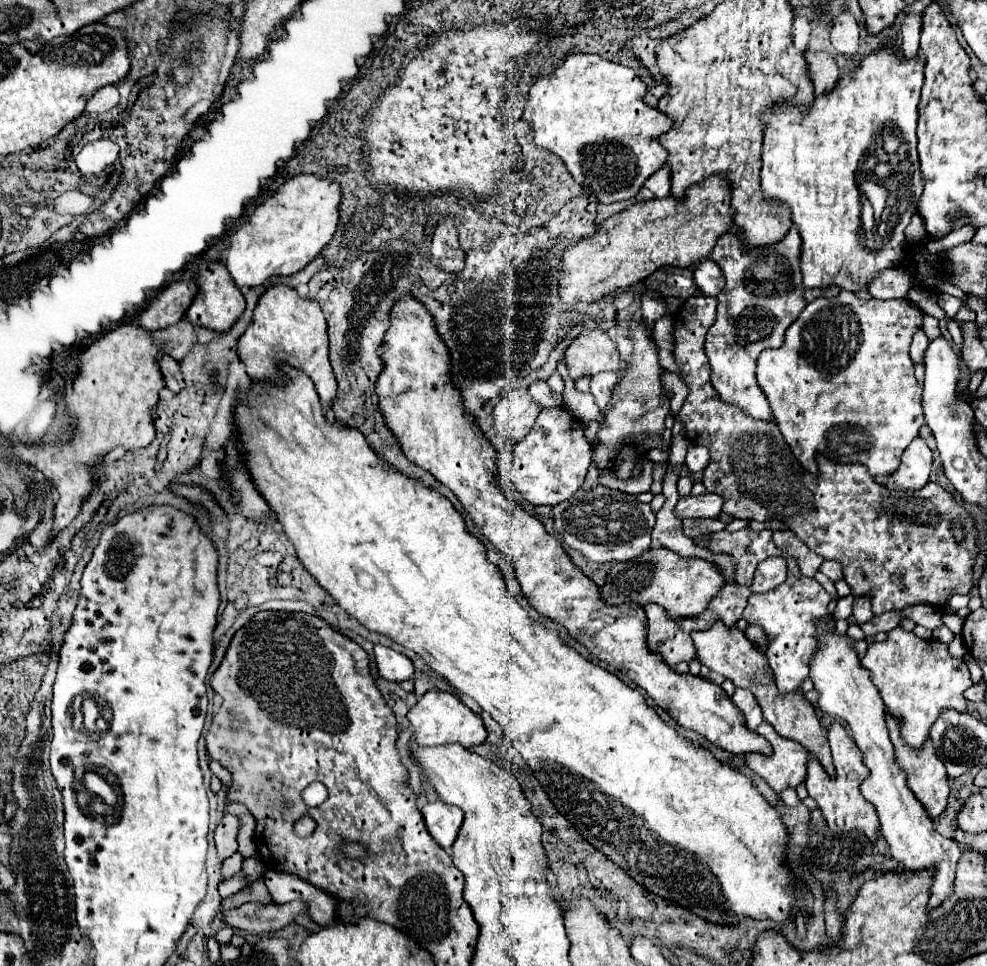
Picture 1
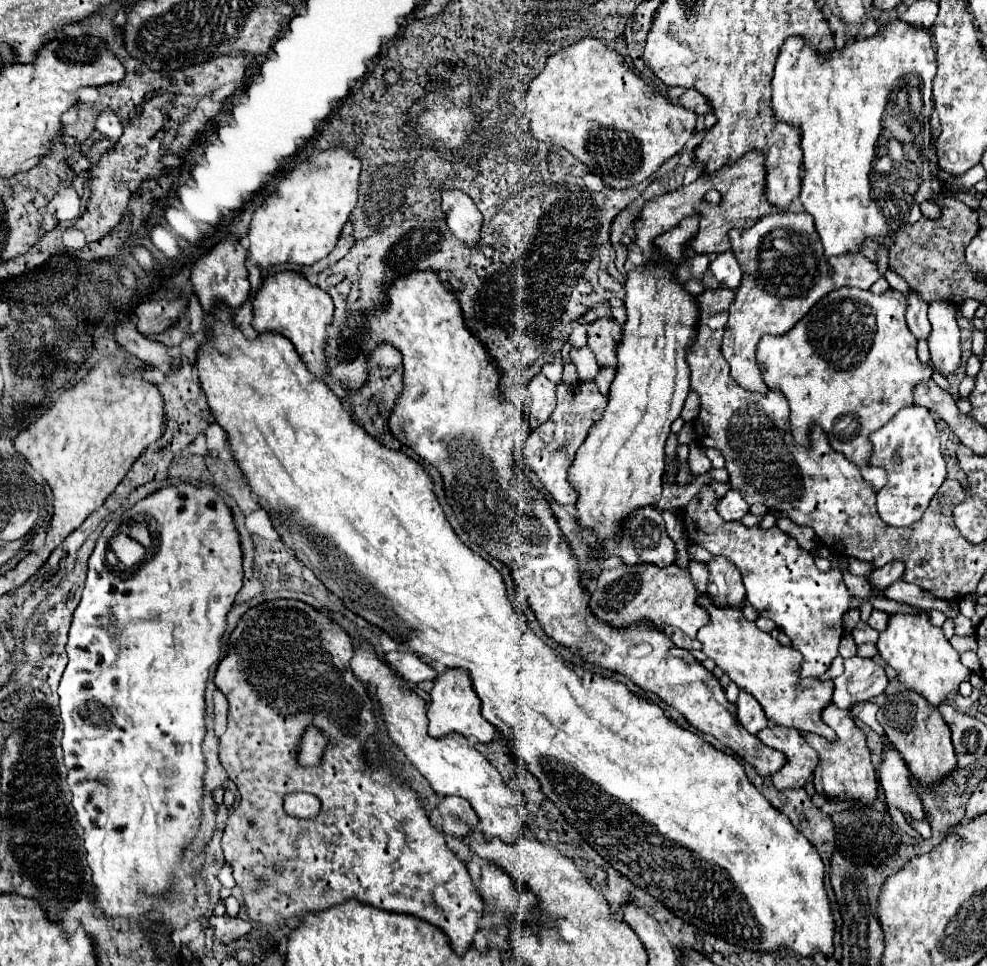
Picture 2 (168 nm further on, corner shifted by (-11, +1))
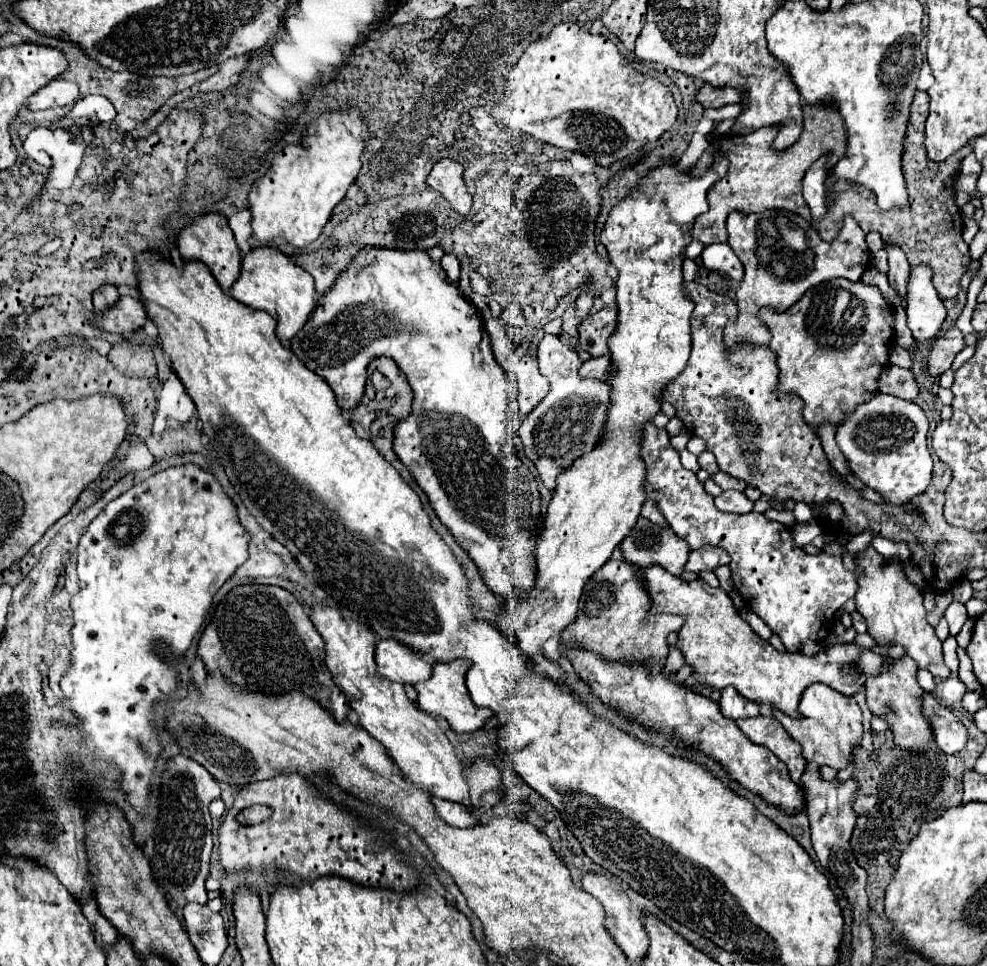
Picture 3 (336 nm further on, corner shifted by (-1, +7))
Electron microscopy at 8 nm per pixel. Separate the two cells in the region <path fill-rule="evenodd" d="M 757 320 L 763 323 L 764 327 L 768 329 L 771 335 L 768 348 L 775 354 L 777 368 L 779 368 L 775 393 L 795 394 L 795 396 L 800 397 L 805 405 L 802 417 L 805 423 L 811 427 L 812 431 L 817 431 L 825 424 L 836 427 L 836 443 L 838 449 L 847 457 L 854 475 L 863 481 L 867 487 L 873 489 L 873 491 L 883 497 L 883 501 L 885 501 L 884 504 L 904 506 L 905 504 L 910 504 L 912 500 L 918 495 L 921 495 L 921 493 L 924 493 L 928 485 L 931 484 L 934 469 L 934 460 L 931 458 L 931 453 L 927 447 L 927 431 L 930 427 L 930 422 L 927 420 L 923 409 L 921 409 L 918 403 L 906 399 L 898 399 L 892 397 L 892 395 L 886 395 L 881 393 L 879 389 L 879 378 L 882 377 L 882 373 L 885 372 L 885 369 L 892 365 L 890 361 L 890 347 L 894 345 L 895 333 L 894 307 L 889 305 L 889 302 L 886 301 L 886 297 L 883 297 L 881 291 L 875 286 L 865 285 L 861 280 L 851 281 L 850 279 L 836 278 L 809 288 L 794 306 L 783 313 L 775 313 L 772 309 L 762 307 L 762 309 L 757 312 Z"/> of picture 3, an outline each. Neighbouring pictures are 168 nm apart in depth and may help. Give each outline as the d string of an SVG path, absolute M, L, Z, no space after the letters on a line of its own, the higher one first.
M845 278L832 279L809 288L794 306L783 313L775 313L772 309L762 307L762 309L757 312L757 320L763 323L764 327L768 329L768 332L771 335L768 348L775 354L777 368L779 368L778 383L775 393L795 394L795 396L800 397L805 405L802 417L805 420L805 423L811 427L812 431L817 431L825 424L833 425L833 427L838 428L855 412L855 409L858 408L859 405L868 403L874 396L881 394L879 389L879 378L882 377L882 373L885 372L885 369L892 365L890 361L890 347L891 345L894 345L895 317L894 307L889 305L889 302L886 301L886 297L883 297L881 291L877 287L865 285L861 280L851 281L850 279Z
M881 393L874 396L868 403L859 405L855 412L836 428L836 443L838 449L850 462L854 475L883 497L884 504L904 506L924 493L931 484L934 460L927 447L929 423L918 403Z

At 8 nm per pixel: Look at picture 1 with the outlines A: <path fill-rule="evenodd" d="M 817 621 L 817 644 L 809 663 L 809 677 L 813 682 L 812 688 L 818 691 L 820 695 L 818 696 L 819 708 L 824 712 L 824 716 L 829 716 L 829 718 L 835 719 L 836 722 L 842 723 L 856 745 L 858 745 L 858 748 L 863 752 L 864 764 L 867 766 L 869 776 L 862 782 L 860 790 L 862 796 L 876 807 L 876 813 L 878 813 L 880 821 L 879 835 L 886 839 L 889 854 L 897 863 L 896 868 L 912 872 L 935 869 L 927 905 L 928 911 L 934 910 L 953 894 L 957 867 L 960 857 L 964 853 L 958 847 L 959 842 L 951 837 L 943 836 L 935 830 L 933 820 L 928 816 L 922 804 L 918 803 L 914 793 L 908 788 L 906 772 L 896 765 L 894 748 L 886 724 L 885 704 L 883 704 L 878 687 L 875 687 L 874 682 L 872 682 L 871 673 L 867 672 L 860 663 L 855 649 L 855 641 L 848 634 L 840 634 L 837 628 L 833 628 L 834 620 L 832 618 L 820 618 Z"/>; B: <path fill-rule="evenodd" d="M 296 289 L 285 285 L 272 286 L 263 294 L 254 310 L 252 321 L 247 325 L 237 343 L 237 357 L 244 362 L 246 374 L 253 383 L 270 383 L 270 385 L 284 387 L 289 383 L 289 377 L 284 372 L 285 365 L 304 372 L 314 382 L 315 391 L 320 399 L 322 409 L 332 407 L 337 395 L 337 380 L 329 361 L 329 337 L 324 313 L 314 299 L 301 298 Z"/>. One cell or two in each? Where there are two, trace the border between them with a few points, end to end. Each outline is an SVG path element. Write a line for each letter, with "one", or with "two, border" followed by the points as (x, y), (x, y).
A: one
B: one

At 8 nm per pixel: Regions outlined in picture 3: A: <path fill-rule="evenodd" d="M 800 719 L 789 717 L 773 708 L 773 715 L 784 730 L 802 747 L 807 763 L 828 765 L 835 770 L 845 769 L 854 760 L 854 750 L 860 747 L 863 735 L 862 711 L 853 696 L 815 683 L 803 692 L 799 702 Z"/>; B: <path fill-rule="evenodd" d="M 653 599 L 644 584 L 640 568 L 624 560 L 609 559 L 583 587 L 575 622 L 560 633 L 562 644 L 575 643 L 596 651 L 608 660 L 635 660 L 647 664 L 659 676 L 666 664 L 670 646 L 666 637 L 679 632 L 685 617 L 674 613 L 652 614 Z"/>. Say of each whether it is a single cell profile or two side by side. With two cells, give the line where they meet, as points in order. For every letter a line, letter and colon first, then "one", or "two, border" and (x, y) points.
A: one
B: one

